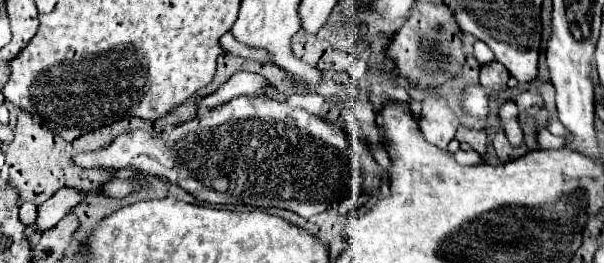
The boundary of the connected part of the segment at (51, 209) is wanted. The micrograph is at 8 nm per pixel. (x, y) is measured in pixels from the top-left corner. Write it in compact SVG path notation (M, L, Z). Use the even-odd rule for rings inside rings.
M75 188L57 190L47 202L43 202L39 206L35 226L41 230L49 230L51 226L55 226L61 218L65 218L65 214L69 214L83 200L85 200L85 194L81 190L75 190Z

